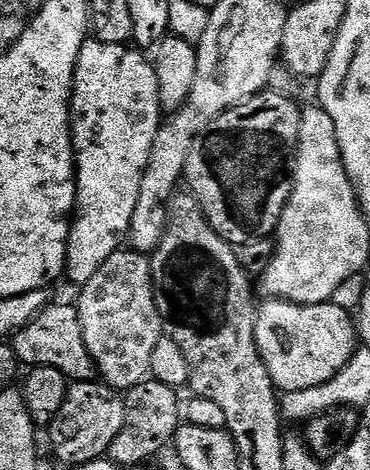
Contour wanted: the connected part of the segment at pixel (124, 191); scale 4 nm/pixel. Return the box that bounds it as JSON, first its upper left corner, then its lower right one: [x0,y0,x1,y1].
[65,39,163,287]

